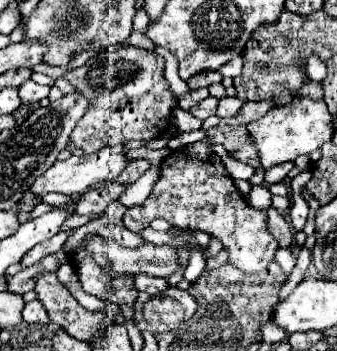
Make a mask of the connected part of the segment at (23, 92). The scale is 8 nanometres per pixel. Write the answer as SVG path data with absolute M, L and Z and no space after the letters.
M28 80L20 86L20 100L22 100L22 104L36 104L42 98L46 98L48 92L50 92L48 86L40 86L40 84L34 84L32 80Z

